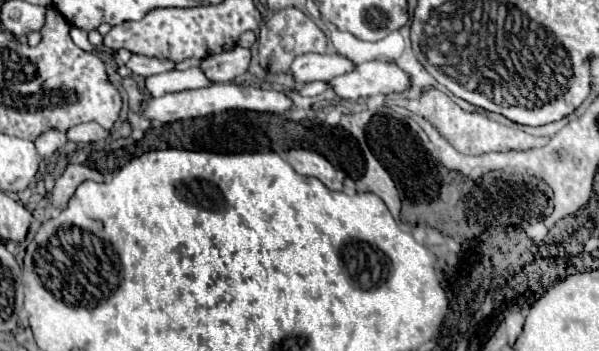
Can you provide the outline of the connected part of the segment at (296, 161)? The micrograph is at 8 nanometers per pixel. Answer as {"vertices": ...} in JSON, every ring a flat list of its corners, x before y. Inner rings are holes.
{"vertices":[[291,150,287,162,303,176,313,176,321,180,331,190,341,190,341,182,337,180,337,170,329,160,311,150]]}

